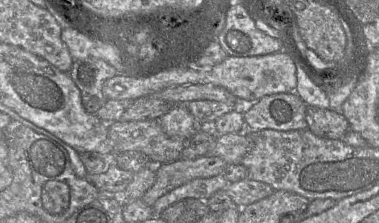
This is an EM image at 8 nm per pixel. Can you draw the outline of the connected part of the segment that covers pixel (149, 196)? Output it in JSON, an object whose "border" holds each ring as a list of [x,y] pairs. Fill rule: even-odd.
{"border":[[[206,155],[195,159],[178,159],[154,166],[156,166],[156,181],[142,197],[142,200],[150,207],[161,196],[193,179],[223,174],[228,164],[218,156]]]}

